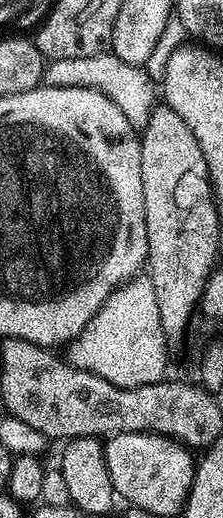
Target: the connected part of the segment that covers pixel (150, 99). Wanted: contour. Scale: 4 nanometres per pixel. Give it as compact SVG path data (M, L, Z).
M105 50L90 58L48 60L43 83L50 88L97 88L118 105L133 128L141 130L147 126L147 120L158 102L157 81L152 81L144 72L143 67L124 62Z

